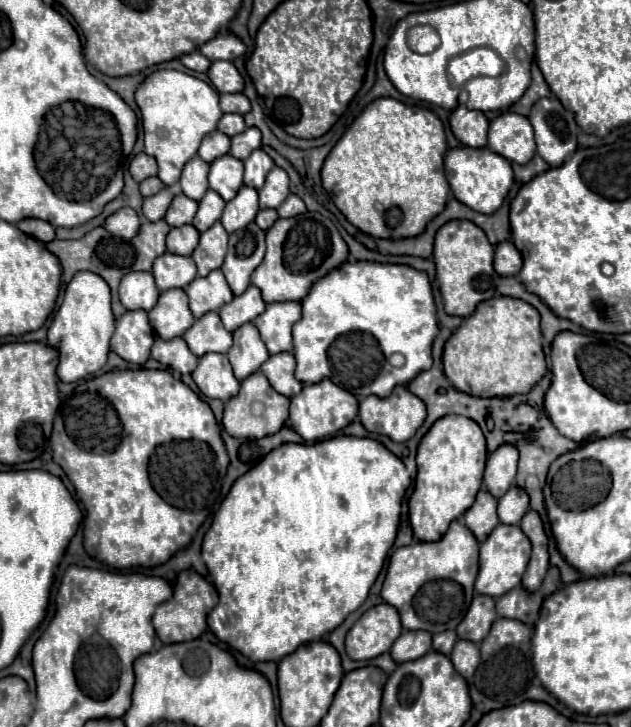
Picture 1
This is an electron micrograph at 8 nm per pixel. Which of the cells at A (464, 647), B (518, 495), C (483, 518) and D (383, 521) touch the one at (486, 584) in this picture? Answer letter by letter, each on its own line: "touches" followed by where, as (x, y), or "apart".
A: apart
B: touches (510, 524)
C: touches (490, 533)
D: apart

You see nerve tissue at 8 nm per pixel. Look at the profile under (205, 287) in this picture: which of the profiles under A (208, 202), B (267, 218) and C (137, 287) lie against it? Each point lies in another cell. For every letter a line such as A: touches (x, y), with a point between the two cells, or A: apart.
A: apart
B: apart
C: apart

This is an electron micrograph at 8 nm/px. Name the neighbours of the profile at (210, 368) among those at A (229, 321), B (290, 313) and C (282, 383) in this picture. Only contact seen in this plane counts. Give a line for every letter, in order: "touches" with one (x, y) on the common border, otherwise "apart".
A: apart
B: apart
C: apart

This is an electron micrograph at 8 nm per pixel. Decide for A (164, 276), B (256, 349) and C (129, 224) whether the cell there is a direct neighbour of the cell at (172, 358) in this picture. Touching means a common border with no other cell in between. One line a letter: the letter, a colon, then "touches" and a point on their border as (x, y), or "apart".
A: apart
B: apart
C: apart

